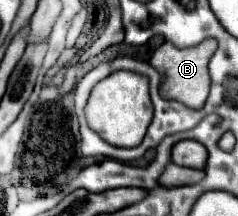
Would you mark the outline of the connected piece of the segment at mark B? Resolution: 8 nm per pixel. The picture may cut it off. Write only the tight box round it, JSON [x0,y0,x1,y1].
[150,39,218,109]

